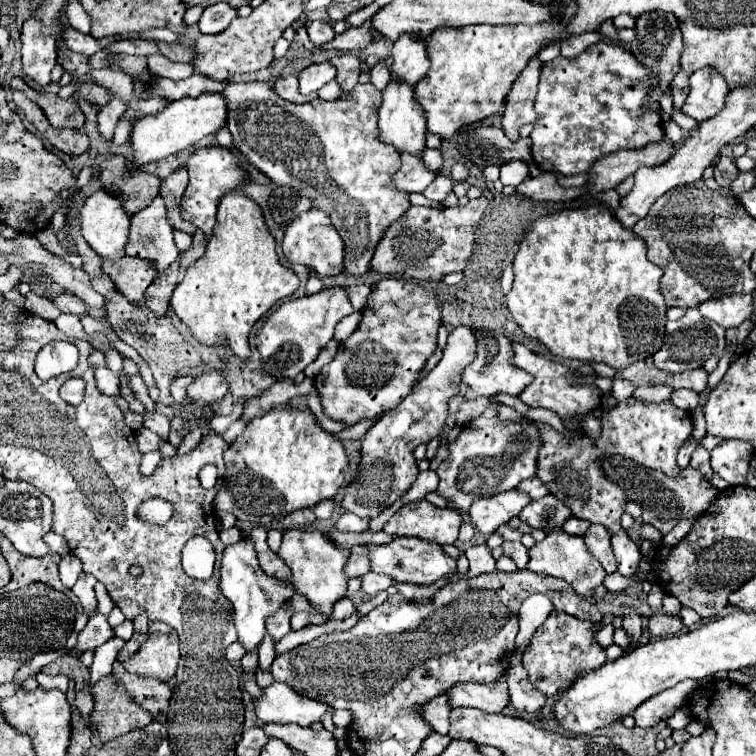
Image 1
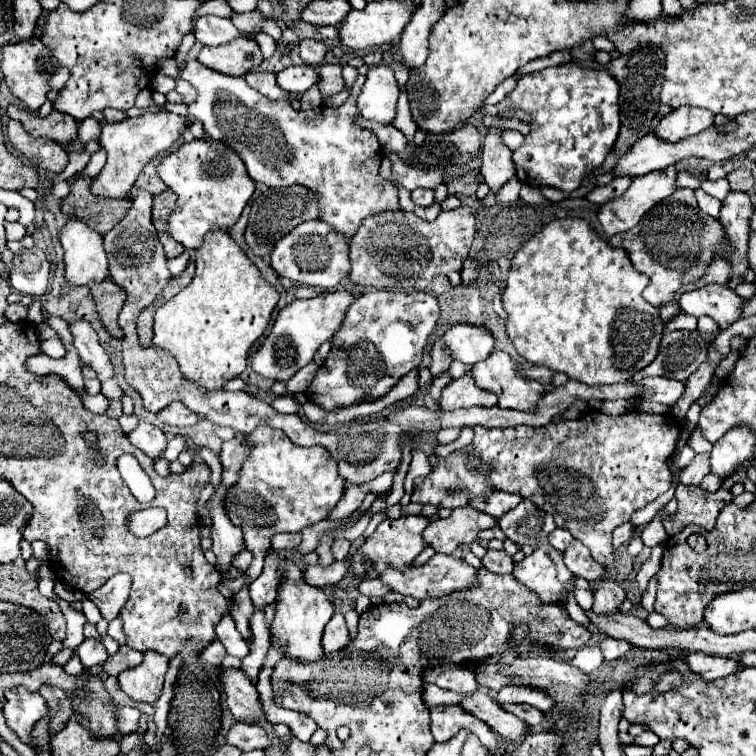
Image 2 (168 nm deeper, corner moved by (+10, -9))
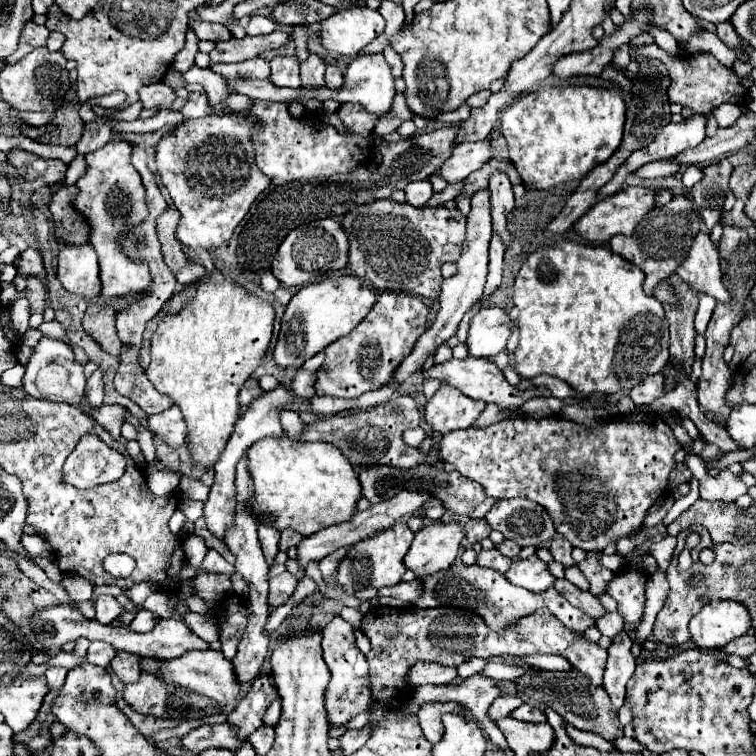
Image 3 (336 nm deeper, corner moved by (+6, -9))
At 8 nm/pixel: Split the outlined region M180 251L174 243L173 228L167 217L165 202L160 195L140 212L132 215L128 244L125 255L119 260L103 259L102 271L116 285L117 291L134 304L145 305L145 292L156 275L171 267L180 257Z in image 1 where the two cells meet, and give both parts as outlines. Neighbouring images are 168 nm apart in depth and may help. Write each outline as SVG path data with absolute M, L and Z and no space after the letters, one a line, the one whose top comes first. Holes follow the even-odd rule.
M160 195L154 198L149 206L132 215L125 255L148 259L149 262L153 263L157 273L162 274L180 257L180 251L174 243L173 228L167 217L165 202Z
M124 255L119 260L103 259L102 271L116 285L117 291L134 304L145 305L145 292L158 275L148 259Z

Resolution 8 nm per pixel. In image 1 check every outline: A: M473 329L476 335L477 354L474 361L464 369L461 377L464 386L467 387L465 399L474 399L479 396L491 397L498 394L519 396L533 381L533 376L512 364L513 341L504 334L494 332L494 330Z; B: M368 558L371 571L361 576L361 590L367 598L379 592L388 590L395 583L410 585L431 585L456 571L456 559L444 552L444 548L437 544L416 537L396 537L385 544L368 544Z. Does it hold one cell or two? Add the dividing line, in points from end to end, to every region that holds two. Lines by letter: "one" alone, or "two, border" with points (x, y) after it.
A: one
B: two, border (371, 571), (385, 573), (394, 583)

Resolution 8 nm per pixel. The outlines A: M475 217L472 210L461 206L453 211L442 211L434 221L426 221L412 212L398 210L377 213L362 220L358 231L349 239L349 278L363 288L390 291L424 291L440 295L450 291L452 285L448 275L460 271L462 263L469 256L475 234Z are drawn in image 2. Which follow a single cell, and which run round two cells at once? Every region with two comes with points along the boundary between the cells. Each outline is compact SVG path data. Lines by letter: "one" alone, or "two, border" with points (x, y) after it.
A: one

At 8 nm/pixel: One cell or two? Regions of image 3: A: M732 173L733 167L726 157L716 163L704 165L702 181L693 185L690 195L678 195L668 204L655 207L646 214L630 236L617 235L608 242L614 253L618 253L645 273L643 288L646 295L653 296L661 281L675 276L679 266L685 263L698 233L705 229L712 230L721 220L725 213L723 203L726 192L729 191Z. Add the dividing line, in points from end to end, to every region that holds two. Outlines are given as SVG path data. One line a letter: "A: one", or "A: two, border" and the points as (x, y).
A: two, border (690, 195), (692, 204), (702, 219), (704, 229)

